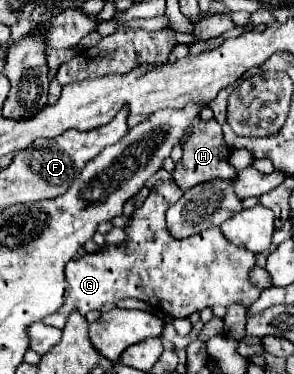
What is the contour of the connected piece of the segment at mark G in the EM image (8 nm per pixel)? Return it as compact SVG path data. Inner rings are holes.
M175 182L157 184L145 204L133 212L131 222L125 228L129 234L127 246L107 246L97 254L85 254L67 262L65 276L69 282L69 298L61 312L67 314L71 308L77 308L81 314L87 314L91 310L101 310L105 304L113 306L125 298L143 300L173 318L187 318L193 312L213 306L251 306L263 292L249 280L249 272L255 266L253 252L227 242L219 228L209 228L205 234L185 240L175 240L167 232L165 212L181 194L183 192Z

